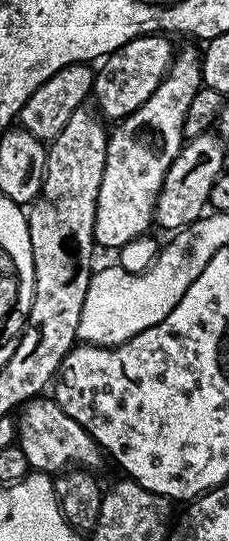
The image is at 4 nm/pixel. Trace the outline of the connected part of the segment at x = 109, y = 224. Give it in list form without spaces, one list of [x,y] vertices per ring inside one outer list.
[[[187,47],[171,61],[167,76],[153,91],[153,97],[133,114],[126,115],[114,124],[107,136],[105,173],[101,177],[101,189],[97,189],[97,213],[93,233],[100,248],[123,247],[133,237],[141,237],[152,230],[155,221],[155,202],[161,193],[169,165],[183,148],[183,126],[189,104],[197,97],[203,81],[201,55]]]

